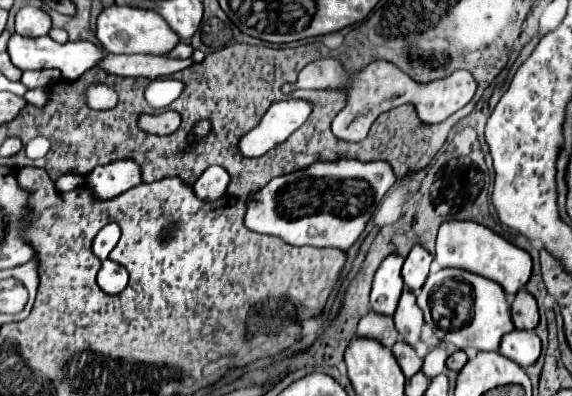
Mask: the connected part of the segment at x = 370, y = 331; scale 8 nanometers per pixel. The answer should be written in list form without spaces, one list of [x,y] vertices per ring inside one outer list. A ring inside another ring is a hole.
[[[370,312],[360,320],[356,336],[374,338],[376,342],[380,342],[386,348],[392,348],[398,342],[398,332],[394,328],[392,318],[376,314],[376,312]]]

